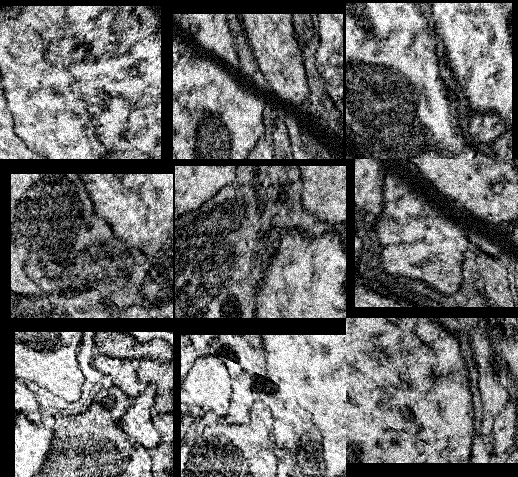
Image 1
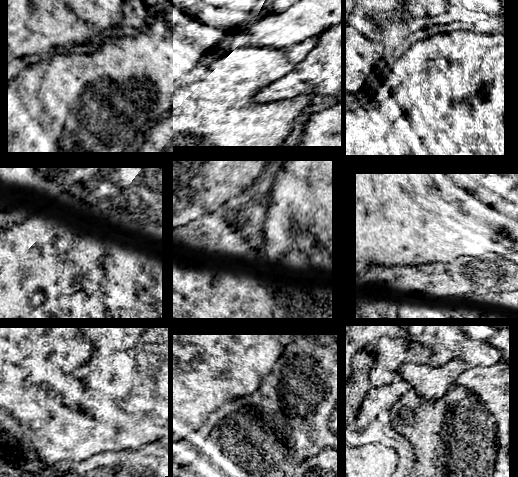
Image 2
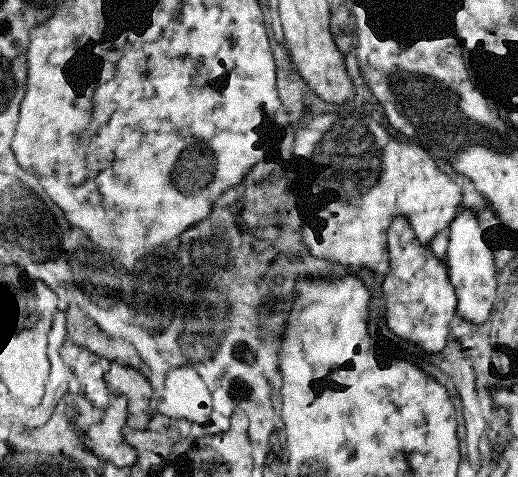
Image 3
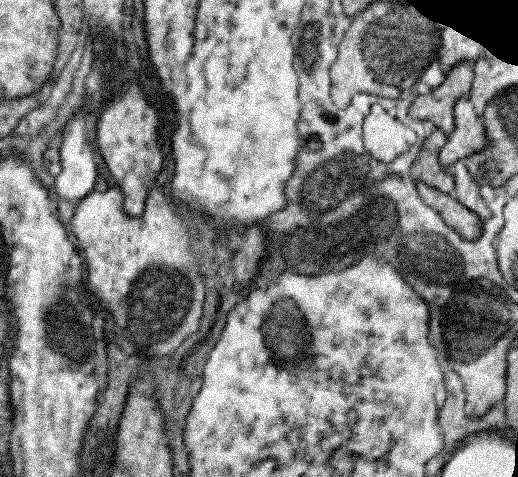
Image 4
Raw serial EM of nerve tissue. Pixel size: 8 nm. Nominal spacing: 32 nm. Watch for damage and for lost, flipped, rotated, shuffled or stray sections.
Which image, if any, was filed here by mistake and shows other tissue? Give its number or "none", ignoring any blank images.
none

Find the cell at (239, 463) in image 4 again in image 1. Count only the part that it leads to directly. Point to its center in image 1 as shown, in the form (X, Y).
(135, 70)

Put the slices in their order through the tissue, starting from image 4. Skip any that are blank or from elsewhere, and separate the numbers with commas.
4, 2, 1, 3

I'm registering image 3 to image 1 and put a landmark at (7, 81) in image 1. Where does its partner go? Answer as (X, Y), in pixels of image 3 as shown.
(29, 85)

